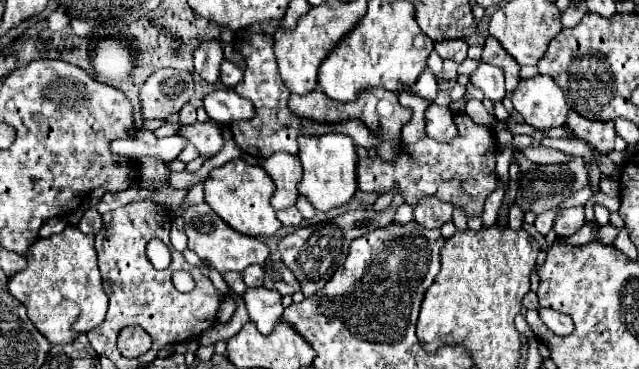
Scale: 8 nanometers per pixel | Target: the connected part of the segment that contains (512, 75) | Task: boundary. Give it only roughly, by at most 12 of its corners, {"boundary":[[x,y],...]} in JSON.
{"boundary":[[486,37],[482,61],[496,65],[506,75],[506,91],[518,85],[518,71],[512,57]]}

